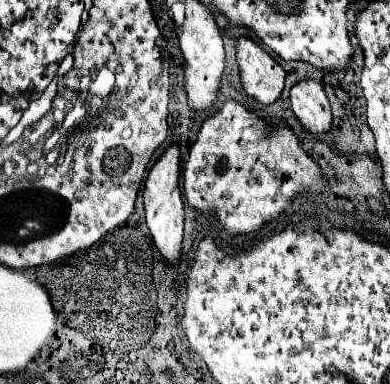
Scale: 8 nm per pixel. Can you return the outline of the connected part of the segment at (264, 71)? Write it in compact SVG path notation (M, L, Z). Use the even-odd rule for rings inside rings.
M240 38L236 42L236 60L242 88L250 98L268 106L282 96L286 74L282 66L256 42L250 38Z

